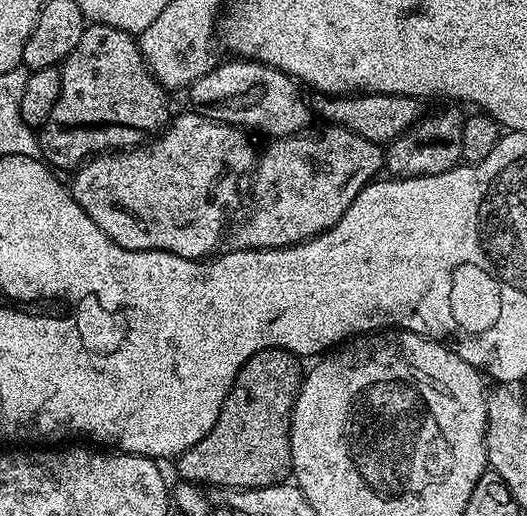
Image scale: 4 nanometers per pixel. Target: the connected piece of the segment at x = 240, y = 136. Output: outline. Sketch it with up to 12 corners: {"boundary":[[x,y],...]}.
{"boundary":[[186,110],[72,173],[120,248],[208,257],[259,152]]}

